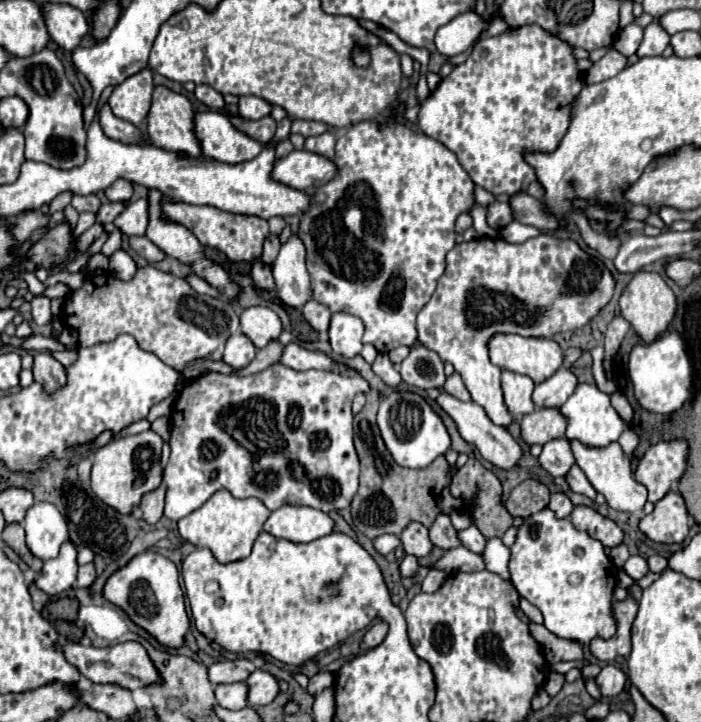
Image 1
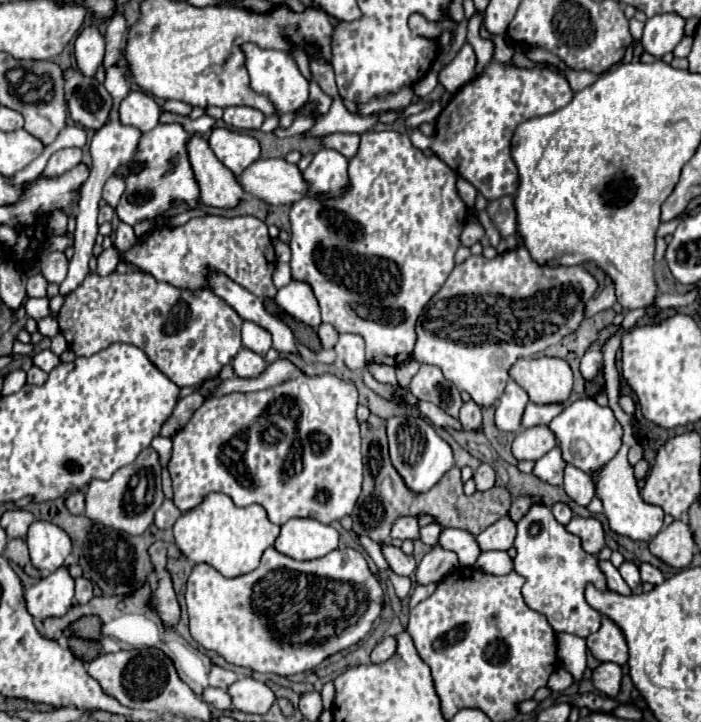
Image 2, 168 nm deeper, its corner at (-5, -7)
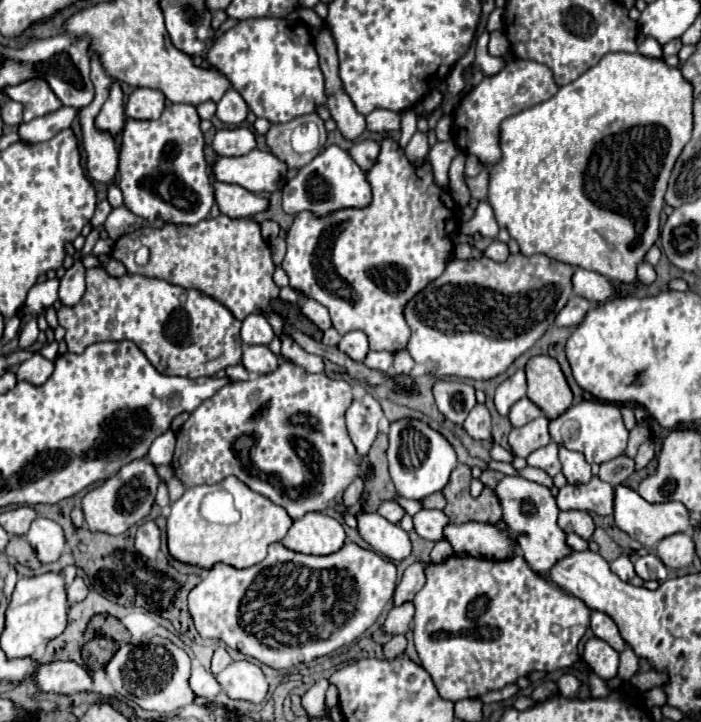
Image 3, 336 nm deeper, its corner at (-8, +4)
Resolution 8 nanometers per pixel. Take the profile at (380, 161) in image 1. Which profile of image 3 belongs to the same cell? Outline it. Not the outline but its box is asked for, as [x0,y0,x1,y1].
[282,139,460,353]

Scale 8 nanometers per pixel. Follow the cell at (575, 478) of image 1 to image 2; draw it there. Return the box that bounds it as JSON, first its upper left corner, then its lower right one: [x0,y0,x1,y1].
[563,464,595,506]

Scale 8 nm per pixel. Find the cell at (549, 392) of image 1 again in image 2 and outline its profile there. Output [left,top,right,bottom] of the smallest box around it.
[523,402,563,428]

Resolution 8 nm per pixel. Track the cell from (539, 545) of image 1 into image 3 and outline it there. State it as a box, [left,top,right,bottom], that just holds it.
[494,475,572,575]

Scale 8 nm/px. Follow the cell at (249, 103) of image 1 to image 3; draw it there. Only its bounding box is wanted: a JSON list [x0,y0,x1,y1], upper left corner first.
[216,89,248,125]

